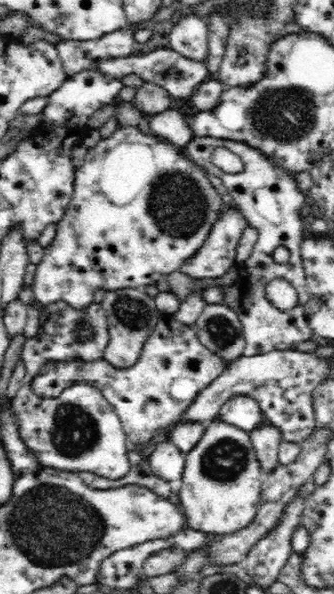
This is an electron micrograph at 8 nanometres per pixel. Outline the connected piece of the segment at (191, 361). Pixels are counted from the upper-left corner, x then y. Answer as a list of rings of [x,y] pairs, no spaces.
[[[163,317],[158,321],[152,334],[143,342],[143,348],[137,362],[129,368],[117,368],[110,362],[102,358],[97,360],[83,360],[82,358],[71,358],[71,360],[55,360],[47,362],[39,374],[32,380],[32,388],[35,394],[43,398],[57,397],[63,389],[69,388],[74,382],[87,381],[95,388],[101,391],[101,394],[107,399],[126,429],[129,445],[134,450],[134,445],[144,444],[151,438],[151,434],[157,428],[167,428],[168,425],[175,424],[179,416],[187,410],[190,404],[193,404],[195,397],[217,379],[223,371],[229,367],[229,359],[222,356],[221,353],[213,352],[199,340],[195,328],[189,328],[185,324],[173,319],[173,317]]]

